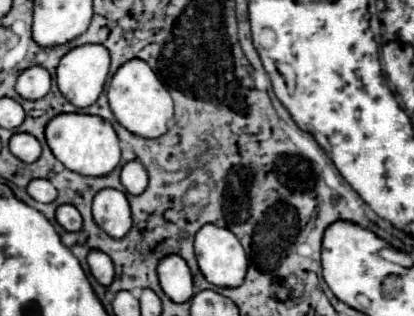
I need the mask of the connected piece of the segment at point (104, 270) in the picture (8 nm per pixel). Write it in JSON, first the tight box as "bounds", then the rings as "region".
{"bounds":[88,249,114,285],"region":[[[92,249],[88,253],[88,267],[90,273],[102,283],[102,285],[110,285],[114,279],[114,265],[112,259],[106,253],[100,253],[98,249]]]}

